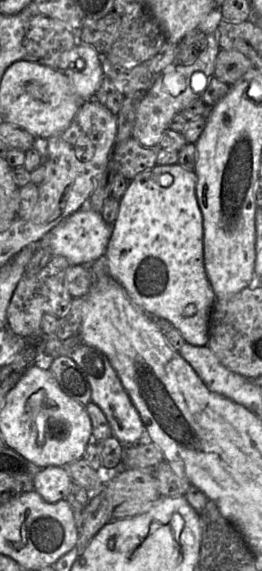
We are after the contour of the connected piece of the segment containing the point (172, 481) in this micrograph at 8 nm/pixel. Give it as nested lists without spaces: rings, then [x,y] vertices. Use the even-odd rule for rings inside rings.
[[[165,459],[159,466],[155,479],[160,497],[183,496],[191,485],[181,461],[169,462]]]

